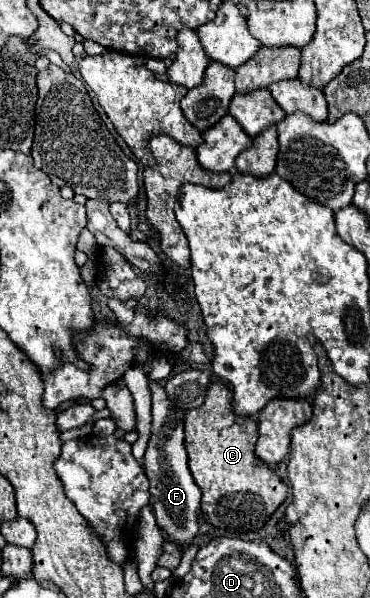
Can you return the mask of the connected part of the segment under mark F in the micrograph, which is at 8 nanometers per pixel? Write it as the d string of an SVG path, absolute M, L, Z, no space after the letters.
M148 379L148 387L152 393L152 437L148 441L146 449L146 475L150 479L150 503L154 507L154 515L158 525L166 531L168 539L180 545L190 545L192 537L198 531L196 511L200 507L200 489L192 479L192 473L188 469L188 457L184 449L184 411L174 407L164 387L158 381Z

